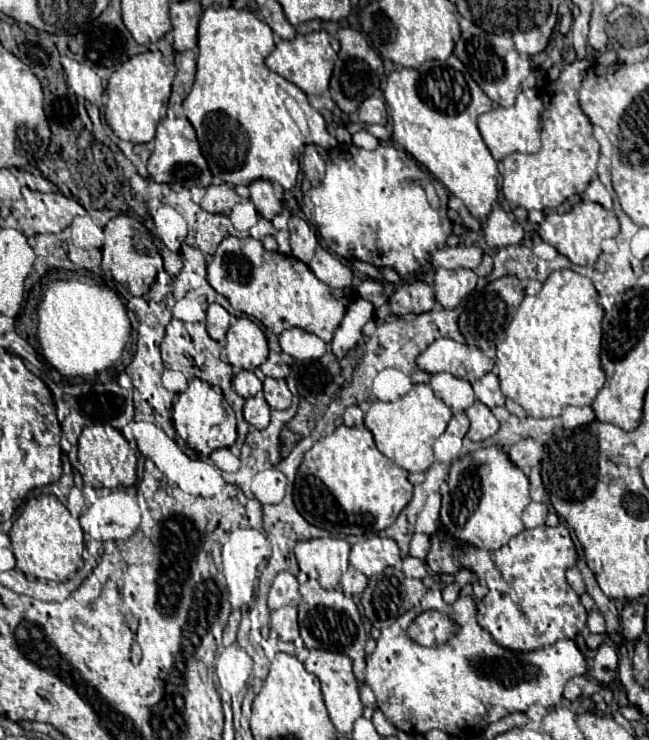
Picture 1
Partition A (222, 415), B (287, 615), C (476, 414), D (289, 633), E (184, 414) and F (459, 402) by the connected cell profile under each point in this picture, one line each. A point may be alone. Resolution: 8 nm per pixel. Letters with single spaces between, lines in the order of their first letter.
A E
B D
C
F

